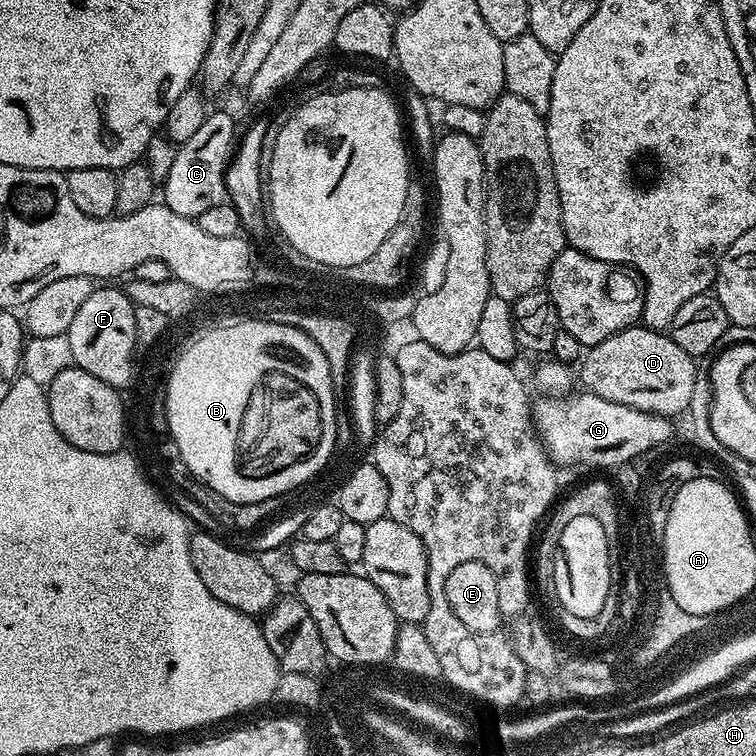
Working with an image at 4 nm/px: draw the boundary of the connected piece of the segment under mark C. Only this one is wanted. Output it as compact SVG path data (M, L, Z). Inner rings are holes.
M209 111L206 122L202 122L190 142L179 145L176 149L174 166L162 185L162 202L174 214L198 218L210 206L225 203L228 187L224 176L228 173L228 161L234 155L234 145L238 140L236 120L228 112Z

